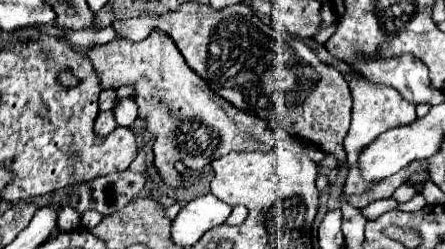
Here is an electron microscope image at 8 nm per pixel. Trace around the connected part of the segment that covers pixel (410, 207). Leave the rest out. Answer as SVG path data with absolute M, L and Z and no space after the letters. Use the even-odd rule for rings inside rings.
M417 194L417 196L413 196L409 202L399 204L397 208L401 208L403 212L417 212L417 210L421 210L423 206L425 206L425 198L423 198L421 194Z

